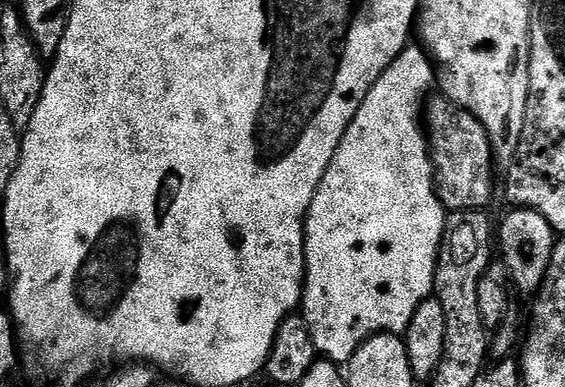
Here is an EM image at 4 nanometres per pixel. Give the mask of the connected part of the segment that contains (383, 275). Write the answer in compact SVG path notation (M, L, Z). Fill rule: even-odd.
M420 46L404 48L402 54L398 54L396 61L378 78L378 82L370 86L370 94L362 98L362 106L358 106L358 114L354 114L346 134L342 134L342 142L338 142L338 150L314 194L314 202L310 202L308 217L304 220L304 271L306 275L302 315L314 338L317 353L337 366L347 365L349 358L367 342L370 336L376 336L379 332L404 333L410 326L410 318L414 310L418 310L418 306L422 306L422 302L433 295L436 282L436 260L440 256L440 243L444 240L446 227L446 209L436 197L436 177L432 170L428 138L422 127L422 105L429 93L433 91L431 88L434 88L432 57Z

